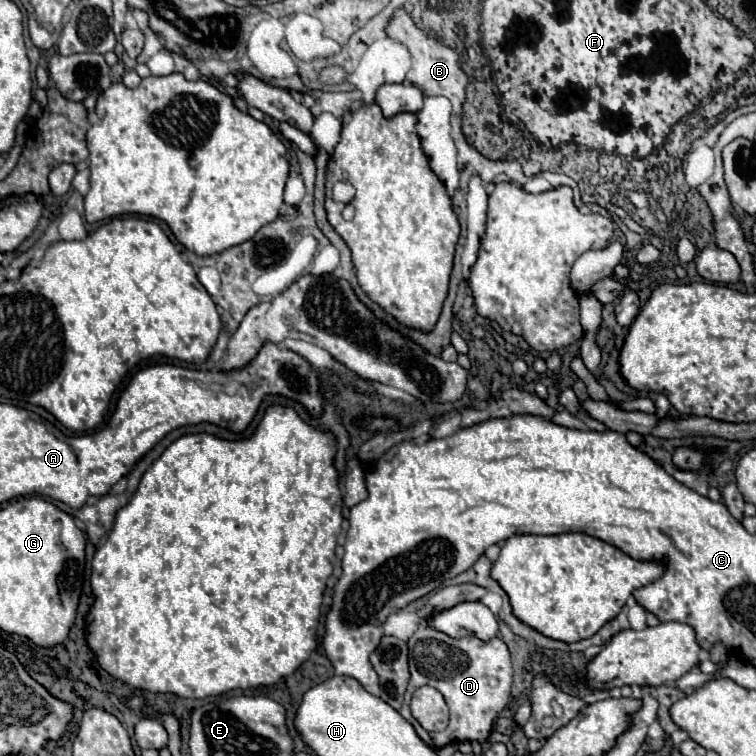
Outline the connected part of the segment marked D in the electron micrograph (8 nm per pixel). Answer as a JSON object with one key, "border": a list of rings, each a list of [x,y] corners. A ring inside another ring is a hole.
{"border":[[[422,624],[408,640],[410,648],[410,684],[406,688],[400,714],[416,728],[418,736],[430,748],[444,748],[450,742],[480,742],[484,744],[494,718],[504,710],[510,700],[512,686],[512,662],[506,644],[500,638],[482,642],[480,638],[466,636],[454,640],[426,624]],[[420,686],[434,686],[444,696],[450,708],[450,724],[444,732],[426,732],[410,714],[410,698]]]}

